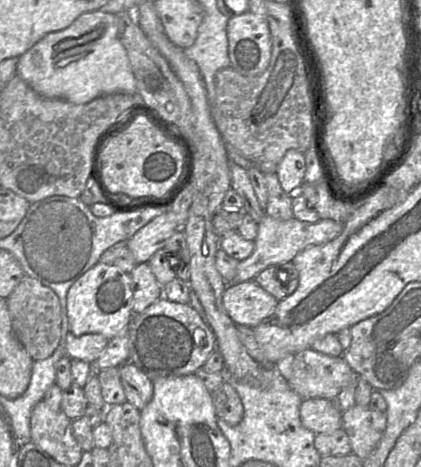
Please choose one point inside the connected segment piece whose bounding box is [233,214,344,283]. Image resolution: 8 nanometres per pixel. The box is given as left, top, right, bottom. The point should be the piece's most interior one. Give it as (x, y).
(277, 241)

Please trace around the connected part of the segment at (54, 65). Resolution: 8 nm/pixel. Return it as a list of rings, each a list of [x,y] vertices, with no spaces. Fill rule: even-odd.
[[[111,12],[81,14],[68,27],[48,33],[17,58],[18,76],[46,98],[86,104],[104,95],[137,93],[129,58],[120,40],[118,17]]]

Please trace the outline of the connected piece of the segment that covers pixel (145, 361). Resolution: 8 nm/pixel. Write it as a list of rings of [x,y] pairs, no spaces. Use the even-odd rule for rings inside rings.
[[[161,297],[143,312],[134,314],[128,325],[128,362],[140,369],[153,382],[158,378],[194,374],[203,367],[209,355],[217,349],[217,339],[205,320],[190,304],[180,304]]]

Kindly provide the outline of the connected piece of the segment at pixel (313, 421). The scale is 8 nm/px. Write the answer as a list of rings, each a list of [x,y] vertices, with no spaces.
[[[311,398],[301,402],[302,425],[315,434],[330,434],[342,428],[342,412],[332,400]]]

